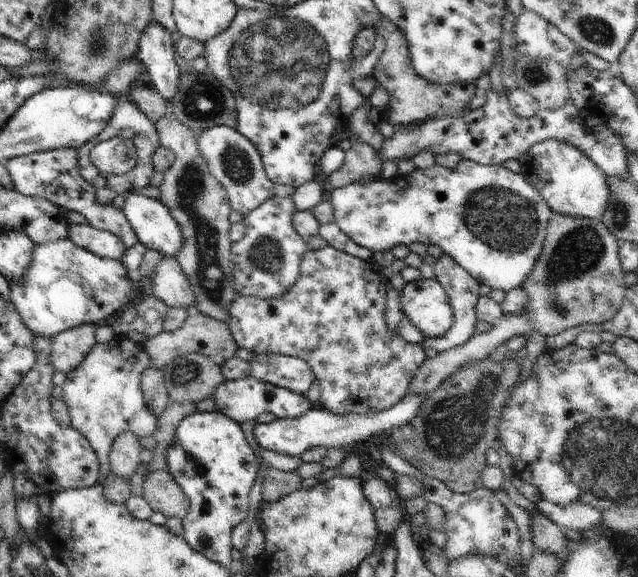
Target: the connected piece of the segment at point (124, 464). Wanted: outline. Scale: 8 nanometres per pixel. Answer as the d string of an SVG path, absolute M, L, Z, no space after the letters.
M133 432L120 433L112 443L109 454L111 472L116 476L132 477L138 466L141 465L140 450L142 450L140 438Z

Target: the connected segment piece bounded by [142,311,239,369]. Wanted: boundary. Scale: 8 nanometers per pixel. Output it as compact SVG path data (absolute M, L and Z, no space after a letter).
M190 312L184 324L174 331L160 332L156 336L142 343L143 349L151 358L150 367L164 369L170 362L188 353L202 353L211 362L216 360L220 365L228 359L236 356L239 346L235 341L232 331L229 329L229 322L203 315L200 312Z

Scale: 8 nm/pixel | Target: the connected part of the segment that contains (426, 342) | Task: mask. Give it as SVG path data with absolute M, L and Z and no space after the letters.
M443 253L438 259L438 262L433 265L433 268L435 270L435 279L444 287L448 298L451 300L454 320L450 330L442 338L431 339L426 337L417 345L423 349L436 348L436 350L441 353L442 351L463 345L470 337L476 334L475 324L478 320L475 315L475 306L480 296L478 289L480 288L481 282L478 282L471 274L468 274L454 258L446 253Z

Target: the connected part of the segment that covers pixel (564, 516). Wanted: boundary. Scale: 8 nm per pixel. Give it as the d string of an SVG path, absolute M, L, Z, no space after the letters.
M544 499L536 504L536 508L561 528L579 532L598 523L602 524L603 520L602 513L598 509L580 501L559 505Z

